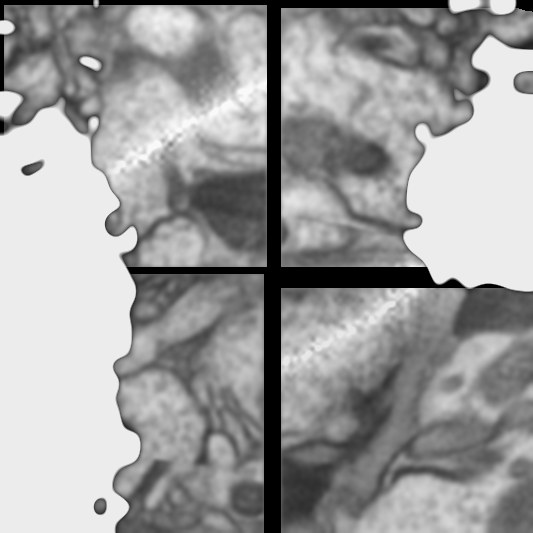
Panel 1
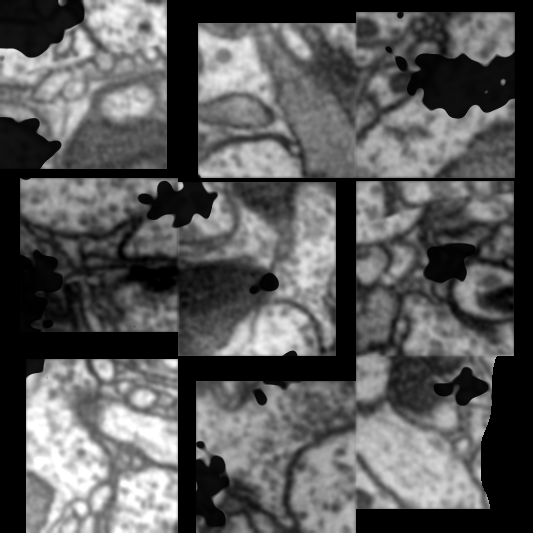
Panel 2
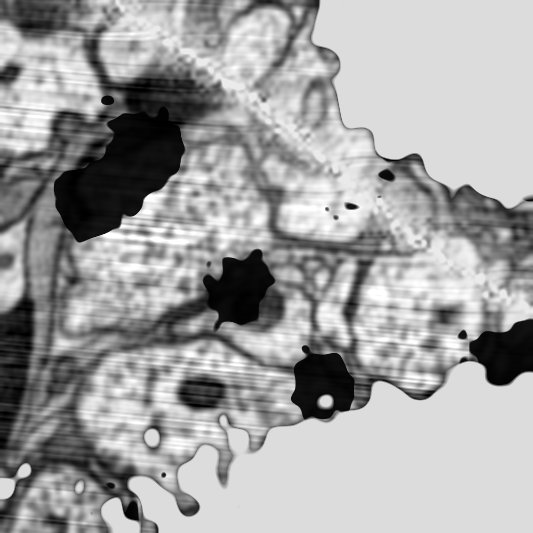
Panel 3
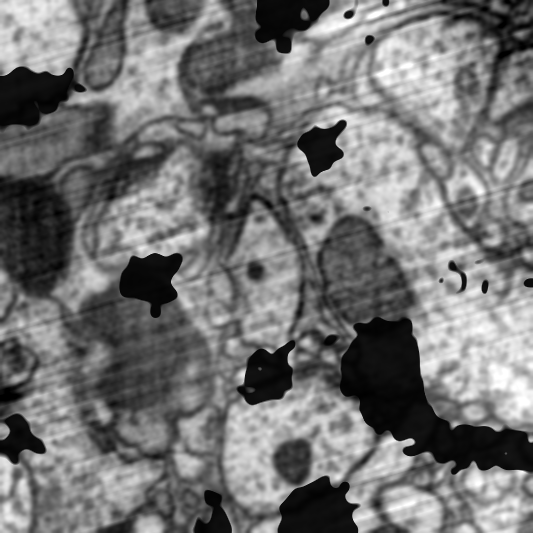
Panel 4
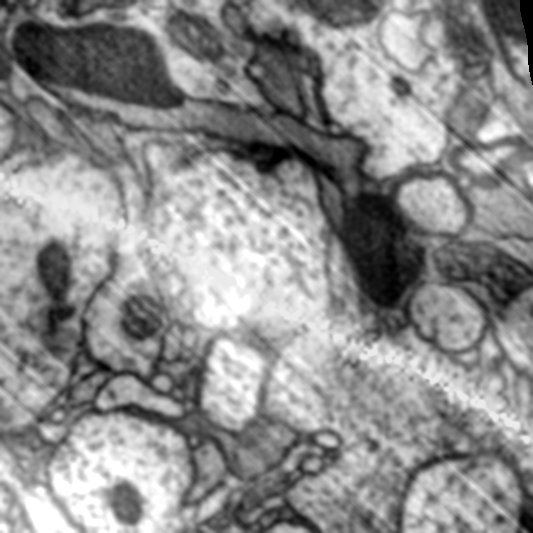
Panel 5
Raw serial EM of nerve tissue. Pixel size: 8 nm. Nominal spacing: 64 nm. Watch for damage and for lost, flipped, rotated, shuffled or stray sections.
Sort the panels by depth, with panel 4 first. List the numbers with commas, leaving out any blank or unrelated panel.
4, 2, 1, 5, 3

